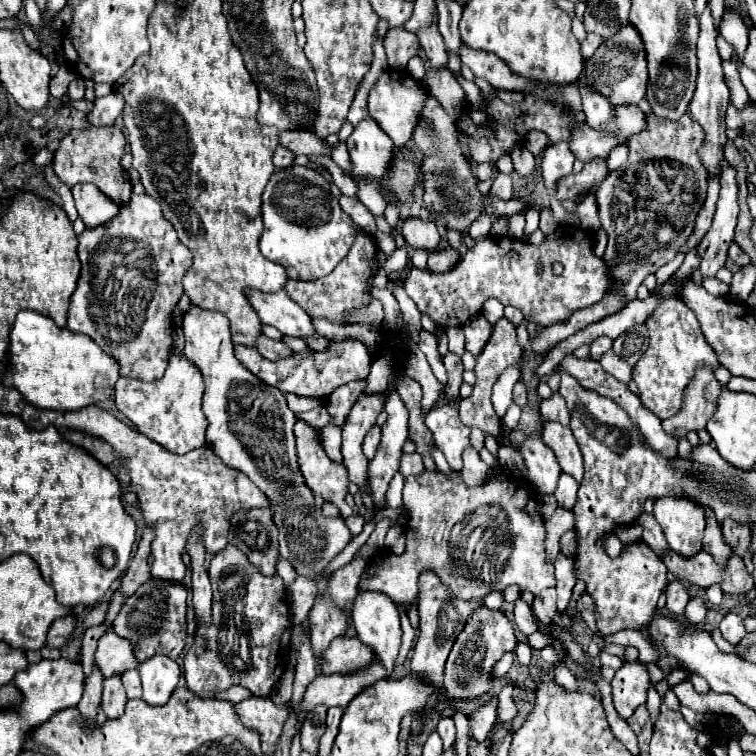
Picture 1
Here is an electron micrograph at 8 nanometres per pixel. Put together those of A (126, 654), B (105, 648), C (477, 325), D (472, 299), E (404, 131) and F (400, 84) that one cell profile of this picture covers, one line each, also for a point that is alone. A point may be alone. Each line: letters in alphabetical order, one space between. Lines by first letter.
A B
C
D
E F

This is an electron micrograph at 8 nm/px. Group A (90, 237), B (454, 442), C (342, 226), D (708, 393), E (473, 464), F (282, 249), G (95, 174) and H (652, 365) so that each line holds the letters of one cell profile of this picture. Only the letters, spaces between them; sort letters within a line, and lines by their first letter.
A
B
C F
D
E
G
H

